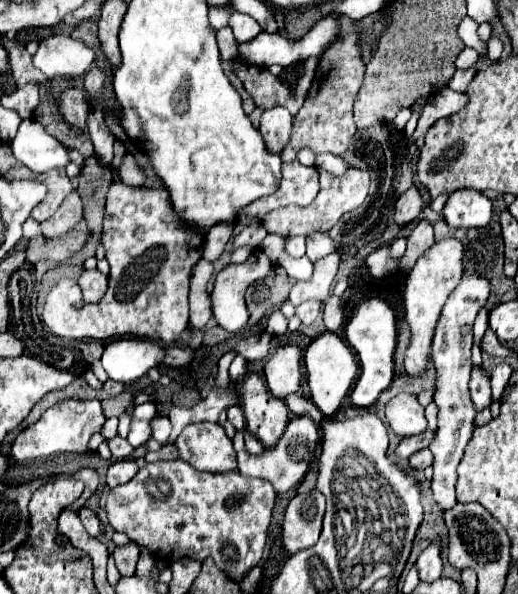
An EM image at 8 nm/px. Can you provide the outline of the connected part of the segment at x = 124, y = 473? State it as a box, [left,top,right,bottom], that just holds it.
[107,459,137,489]

